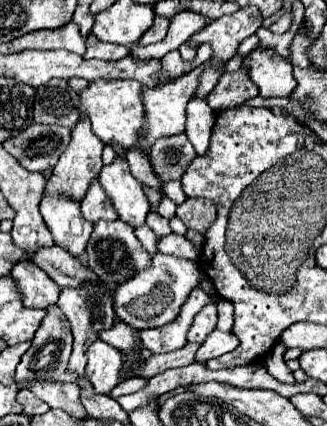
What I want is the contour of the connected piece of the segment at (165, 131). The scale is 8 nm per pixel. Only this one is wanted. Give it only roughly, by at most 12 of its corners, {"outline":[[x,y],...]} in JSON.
{"outline":[[208,63],[158,87],[142,87],[146,139],[185,131],[186,106]]}

